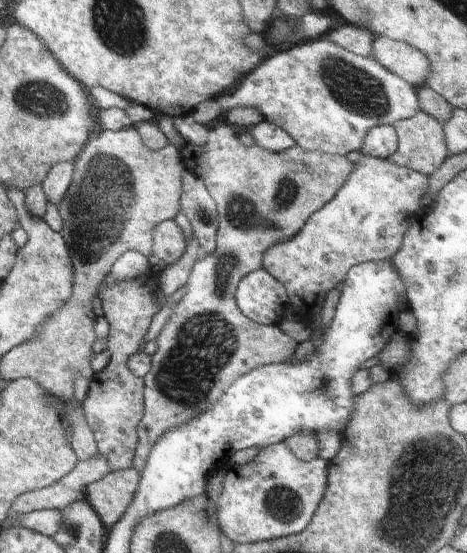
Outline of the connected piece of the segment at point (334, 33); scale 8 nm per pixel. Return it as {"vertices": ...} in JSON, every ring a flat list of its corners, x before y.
{"vertices":[[348,23,340,28,327,30,325,37,332,43,338,44,356,55,364,56,365,58,373,57,371,45,375,35,370,29]]}

